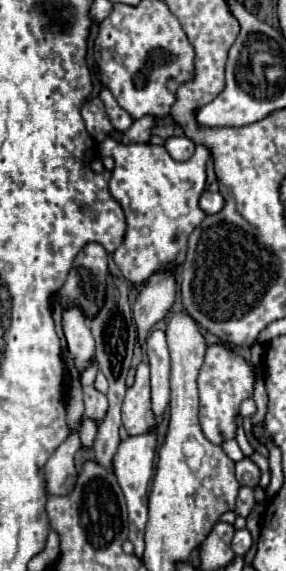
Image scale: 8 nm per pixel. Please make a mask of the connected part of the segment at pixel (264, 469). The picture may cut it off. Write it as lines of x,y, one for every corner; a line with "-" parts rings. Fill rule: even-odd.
253,452
251,456
249,456
257,466
259,466
259,470
261,470
261,486
263,488
267,488
267,484
269,484
269,464
267,464
267,458
263,458
259,452

